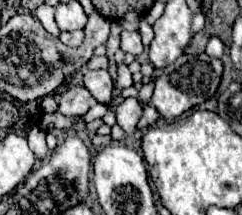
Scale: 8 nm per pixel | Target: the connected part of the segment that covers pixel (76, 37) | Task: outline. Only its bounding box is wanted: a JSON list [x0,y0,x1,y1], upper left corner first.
[60,29,84,47]

